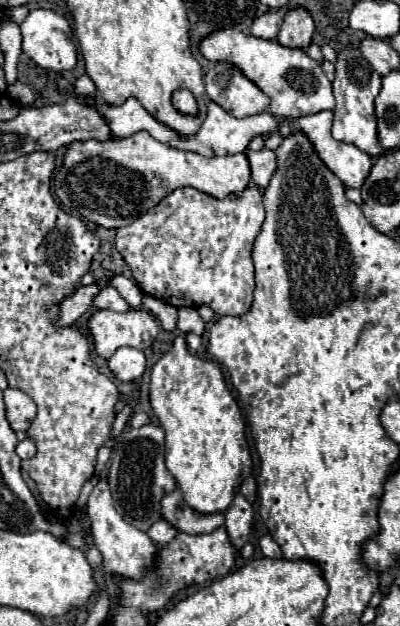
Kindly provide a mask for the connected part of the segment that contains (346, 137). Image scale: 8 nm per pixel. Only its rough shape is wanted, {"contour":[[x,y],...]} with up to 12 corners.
{"contour":[[345,44],[335,62],[333,138],[371,156],[381,76]]}

